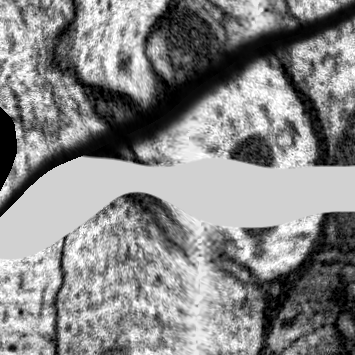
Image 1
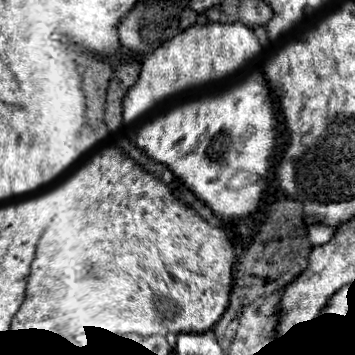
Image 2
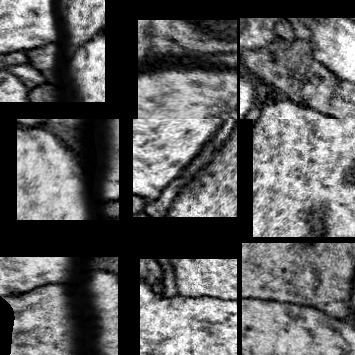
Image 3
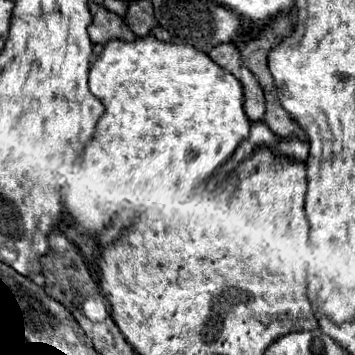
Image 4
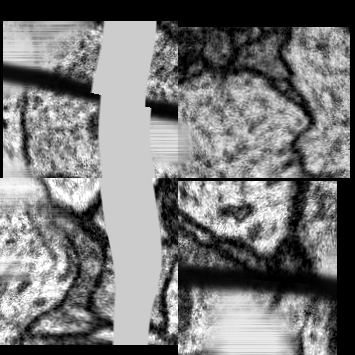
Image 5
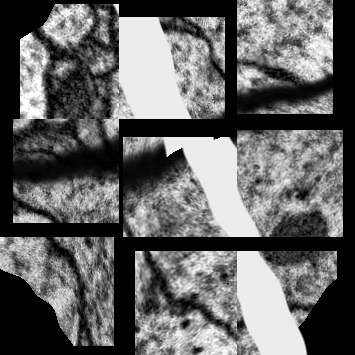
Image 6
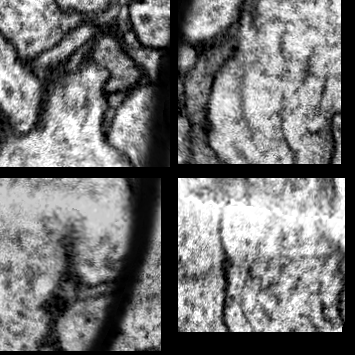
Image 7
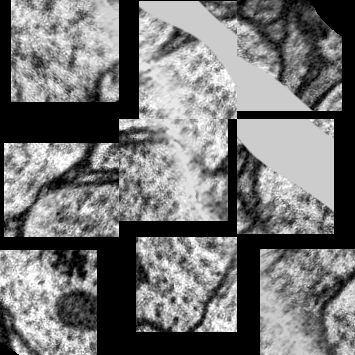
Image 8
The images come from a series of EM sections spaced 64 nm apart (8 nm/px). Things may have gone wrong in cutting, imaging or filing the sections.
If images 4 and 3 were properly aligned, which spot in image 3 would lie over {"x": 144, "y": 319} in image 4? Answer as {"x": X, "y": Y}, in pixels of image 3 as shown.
{"x": 322, "y": 121}

